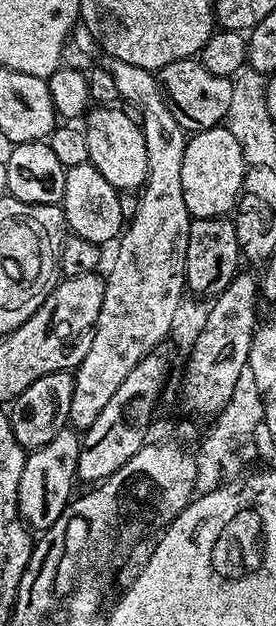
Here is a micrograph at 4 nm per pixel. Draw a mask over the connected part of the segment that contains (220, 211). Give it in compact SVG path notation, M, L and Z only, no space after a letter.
M224 127L202 129L186 140L181 164L183 203L187 203L190 218L224 217L237 208L244 187L247 164L239 140Z

